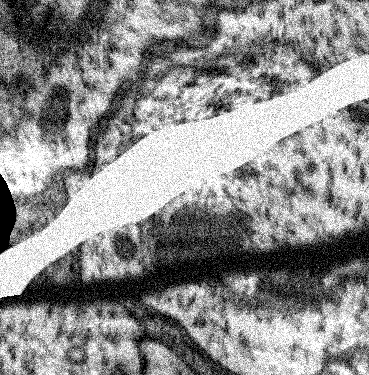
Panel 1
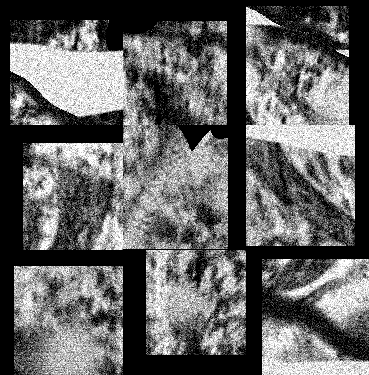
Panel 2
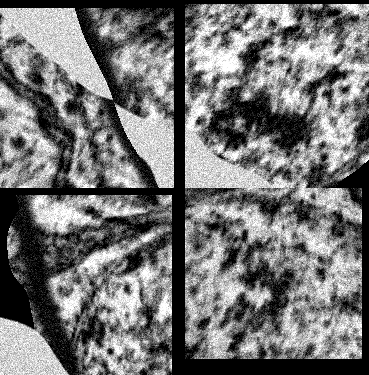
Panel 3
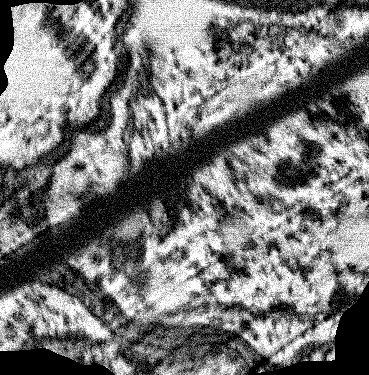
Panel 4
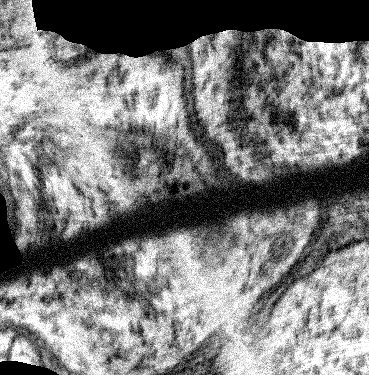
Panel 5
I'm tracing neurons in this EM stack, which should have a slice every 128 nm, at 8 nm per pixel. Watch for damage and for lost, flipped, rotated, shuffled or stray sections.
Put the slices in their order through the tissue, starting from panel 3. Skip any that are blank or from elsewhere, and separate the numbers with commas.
3, 4, 2, 1, 5

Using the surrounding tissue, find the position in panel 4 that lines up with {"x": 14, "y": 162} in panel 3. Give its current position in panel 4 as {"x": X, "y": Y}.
{"x": 65, "y": 37}

